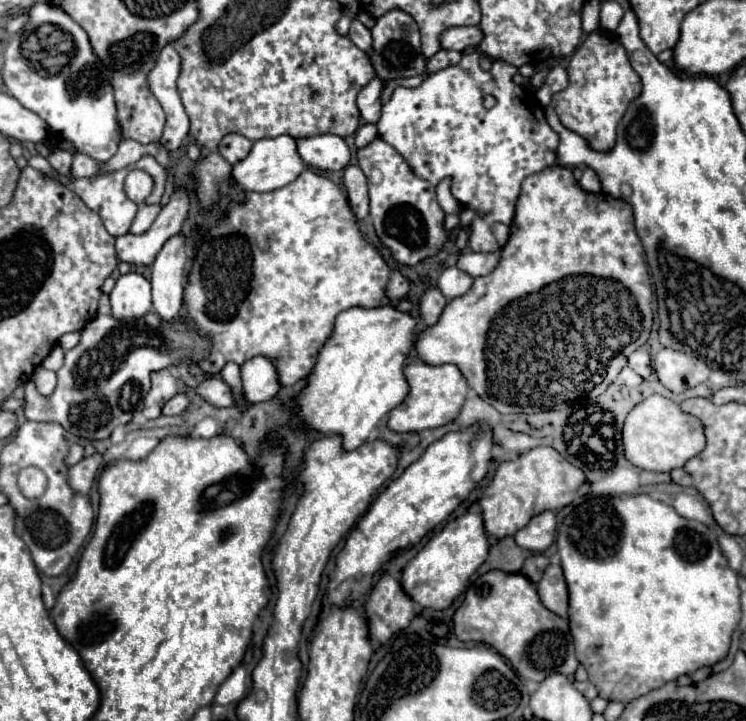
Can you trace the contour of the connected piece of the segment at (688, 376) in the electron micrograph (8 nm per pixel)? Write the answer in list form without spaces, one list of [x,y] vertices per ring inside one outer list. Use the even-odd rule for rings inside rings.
[[[663,347],[655,355],[653,367],[655,367],[659,381],[673,393],[687,391],[687,389],[707,381],[709,373],[711,373],[711,367],[705,365],[705,361],[679,353],[669,347]]]

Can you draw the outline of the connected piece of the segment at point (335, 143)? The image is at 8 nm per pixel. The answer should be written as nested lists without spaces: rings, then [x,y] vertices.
[[[331,133],[297,139],[297,151],[307,165],[323,171],[339,171],[351,159],[347,143]]]

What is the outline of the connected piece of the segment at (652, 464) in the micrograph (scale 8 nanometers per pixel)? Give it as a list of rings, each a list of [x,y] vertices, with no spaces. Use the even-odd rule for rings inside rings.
[[[651,395],[631,409],[623,425],[625,457],[639,469],[669,473],[683,467],[691,457],[705,449],[705,433],[701,421],[689,413],[681,413],[681,405],[663,395]]]

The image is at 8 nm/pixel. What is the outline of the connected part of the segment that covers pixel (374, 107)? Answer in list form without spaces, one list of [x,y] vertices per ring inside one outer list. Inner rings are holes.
[[[373,79],[373,81],[371,81],[365,89],[361,89],[361,93],[357,95],[359,113],[361,113],[361,117],[363,117],[367,123],[377,123],[377,119],[379,119],[379,115],[381,115],[381,101],[379,101],[381,89],[383,89],[381,79]]]

